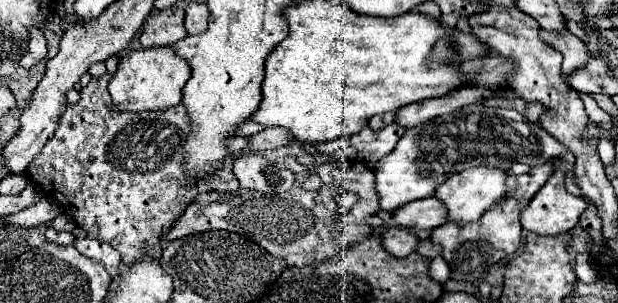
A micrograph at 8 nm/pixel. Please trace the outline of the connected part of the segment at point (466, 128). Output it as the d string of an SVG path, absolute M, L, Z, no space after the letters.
M475 102L451 114L433 118L411 130L405 130L397 146L375 164L377 192L383 210L397 210L407 202L433 196L435 188L445 182L447 174L457 174L475 166L491 166L509 172L513 162L527 166L541 166L551 158L575 162L571 152L547 134L539 124L529 122L521 112L507 108L493 108Z

